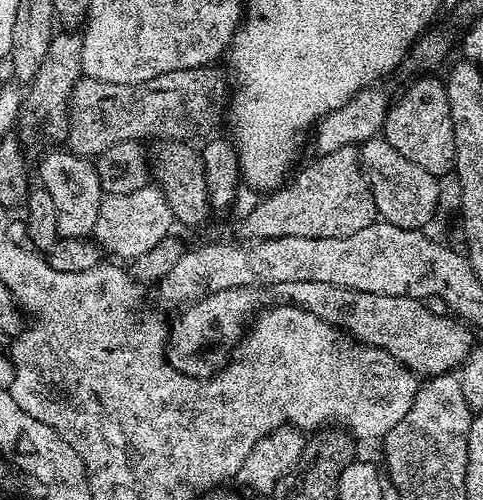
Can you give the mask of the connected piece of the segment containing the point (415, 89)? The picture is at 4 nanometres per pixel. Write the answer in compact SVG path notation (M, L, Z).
M420 75L408 85L404 94L397 96L388 108L384 120L382 136L398 151L398 155L418 163L430 175L438 179L443 173L451 174L456 164L456 143L454 141L454 123L450 115L450 99L445 82L436 75Z

